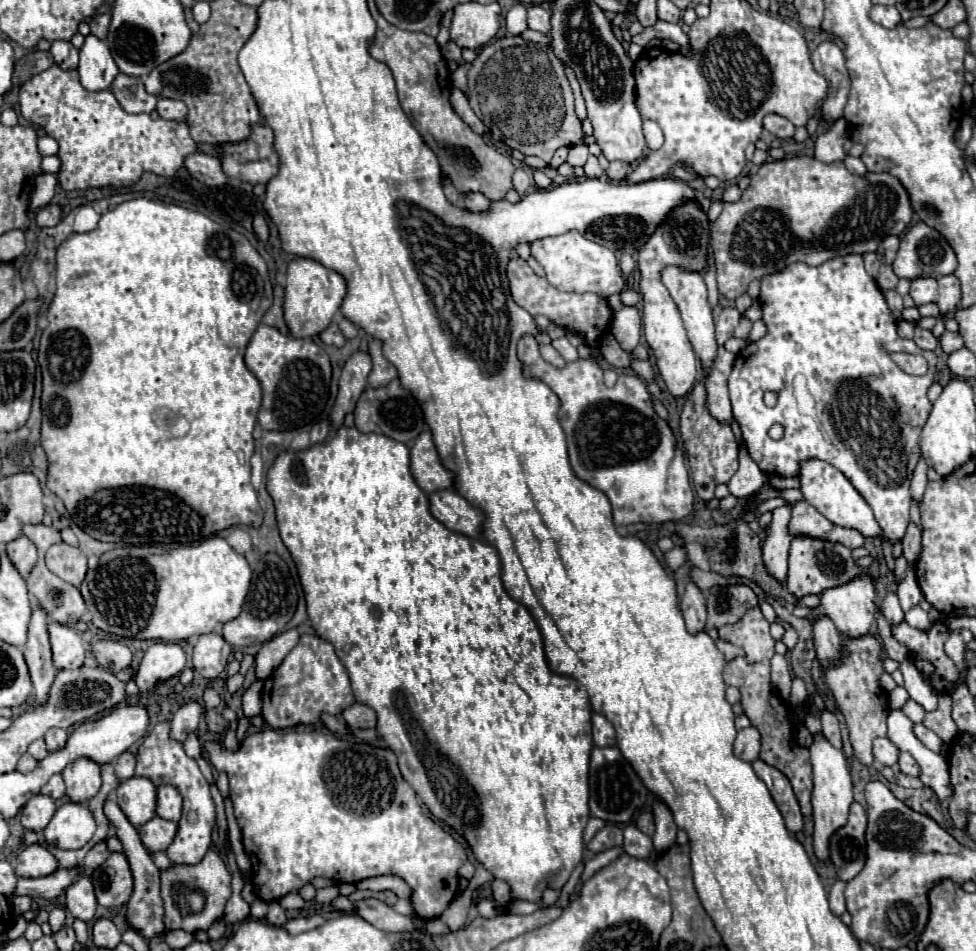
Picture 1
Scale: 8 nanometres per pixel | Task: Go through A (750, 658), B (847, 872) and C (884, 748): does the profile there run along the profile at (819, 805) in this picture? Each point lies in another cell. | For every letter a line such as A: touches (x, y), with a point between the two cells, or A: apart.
A: touches (812, 782)
B: touches (838, 829)
C: apart

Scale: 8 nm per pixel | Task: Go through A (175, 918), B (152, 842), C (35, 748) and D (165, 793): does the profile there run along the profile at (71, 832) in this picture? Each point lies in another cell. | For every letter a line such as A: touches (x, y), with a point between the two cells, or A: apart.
A: apart
B: apart
C: apart
D: apart

